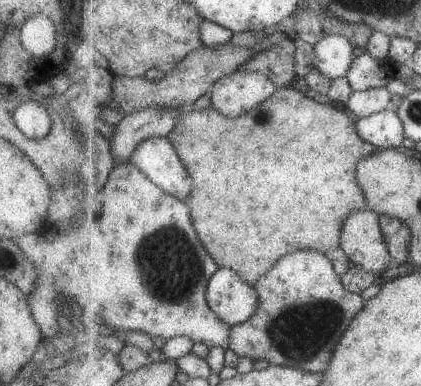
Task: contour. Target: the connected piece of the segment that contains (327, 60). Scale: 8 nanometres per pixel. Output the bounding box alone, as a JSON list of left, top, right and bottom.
[313,34,356,79]

